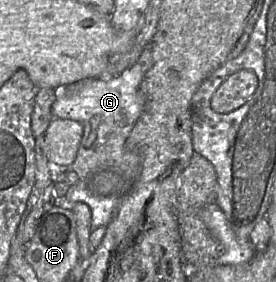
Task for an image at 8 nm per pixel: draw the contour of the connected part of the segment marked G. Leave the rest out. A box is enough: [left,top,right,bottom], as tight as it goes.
[52,43,152,230]

